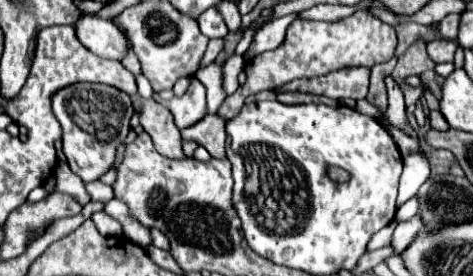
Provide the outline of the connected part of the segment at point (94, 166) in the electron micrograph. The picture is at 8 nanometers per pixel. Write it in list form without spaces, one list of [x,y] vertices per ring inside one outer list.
[[[76,83],[60,89],[52,97],[52,109],[64,131],[62,143],[64,143],[64,155],[70,169],[84,183],[96,181],[106,171],[110,171],[114,167],[116,149],[118,145],[124,143],[130,129],[130,117],[134,113],[132,99],[120,89],[110,85]]]

